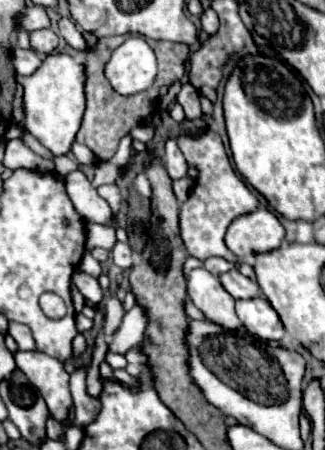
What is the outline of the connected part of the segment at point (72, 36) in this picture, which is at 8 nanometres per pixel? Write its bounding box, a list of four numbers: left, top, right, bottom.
[58,19,86,51]

